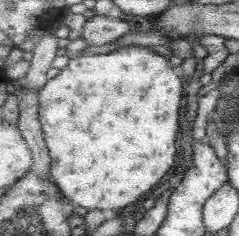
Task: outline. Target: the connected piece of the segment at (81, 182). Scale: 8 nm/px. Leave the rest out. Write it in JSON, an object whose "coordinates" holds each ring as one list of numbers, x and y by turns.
{"coordinates":[[132,45,122,47,118,51,98,55,77,55,72,58,67,67,56,78,44,87,40,94,40,119,44,123,46,141,53,159,52,175,55,183,62,189,76,206,86,207,88,210,100,209,102,212,108,209,122,209,128,205,134,205,140,197,150,193,162,179,170,173,174,165,178,165,178,137,182,131,182,103,187,91,184,91,184,79,180,77,181,69,168,57,162,57,158,51,150,46]]}

